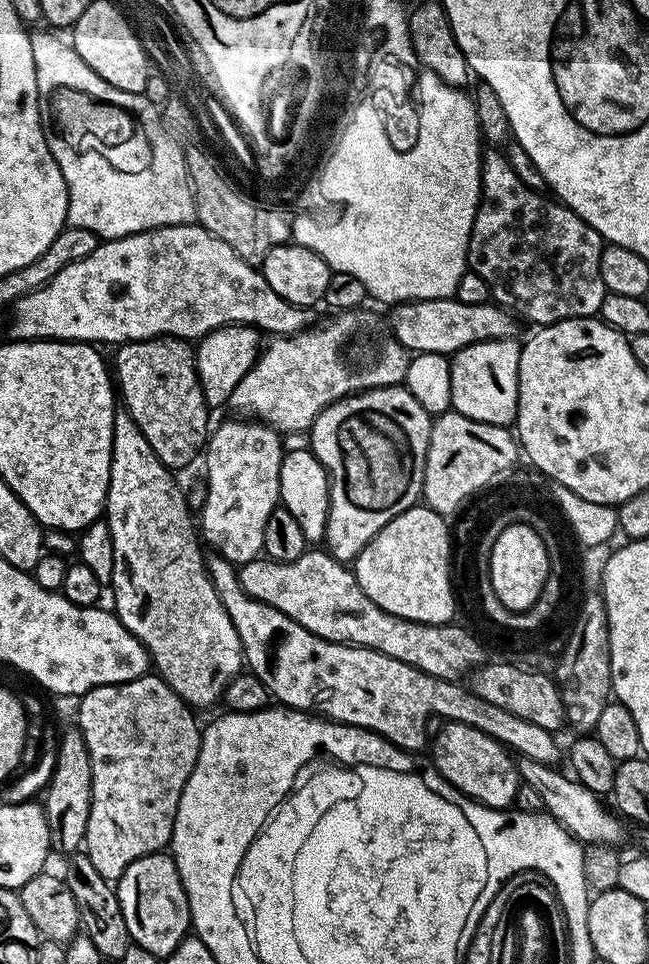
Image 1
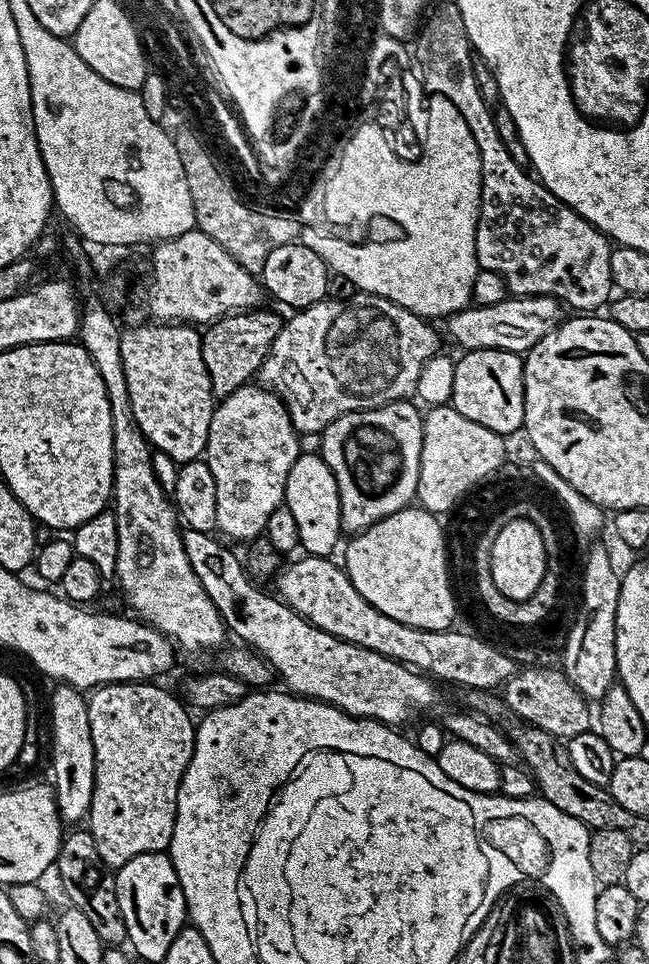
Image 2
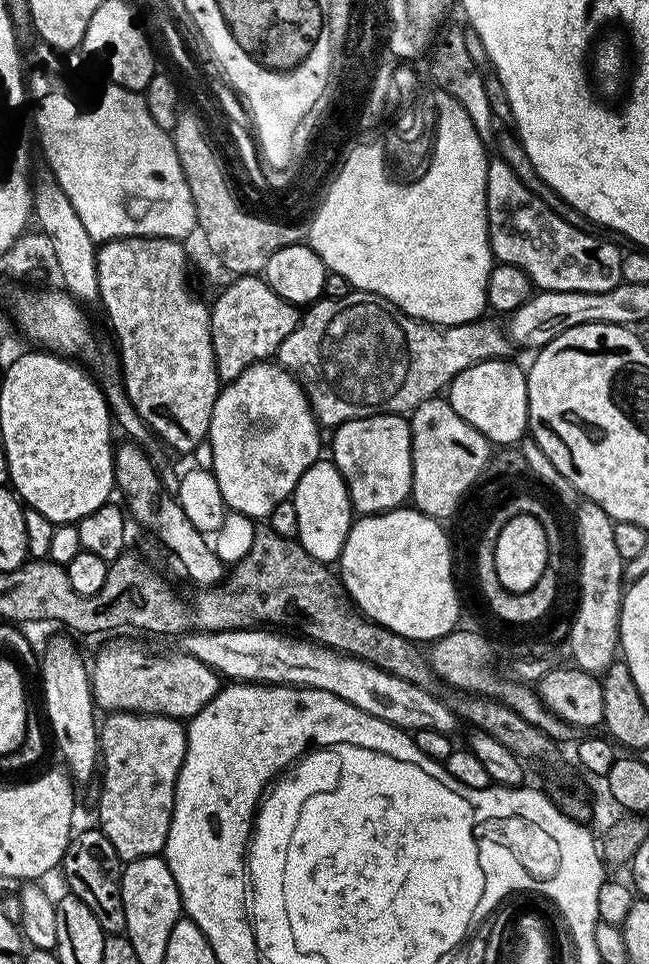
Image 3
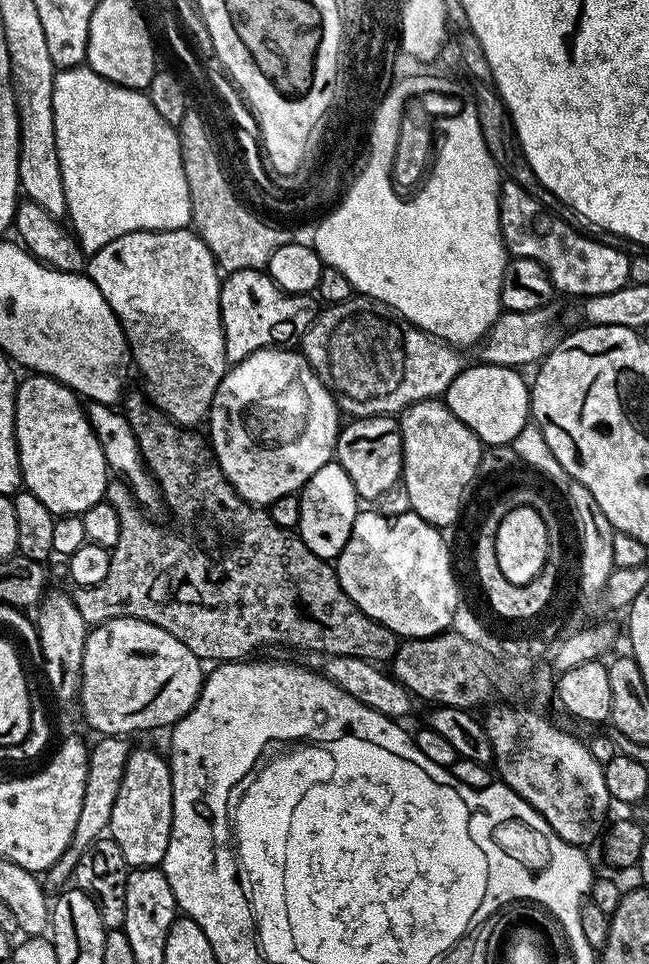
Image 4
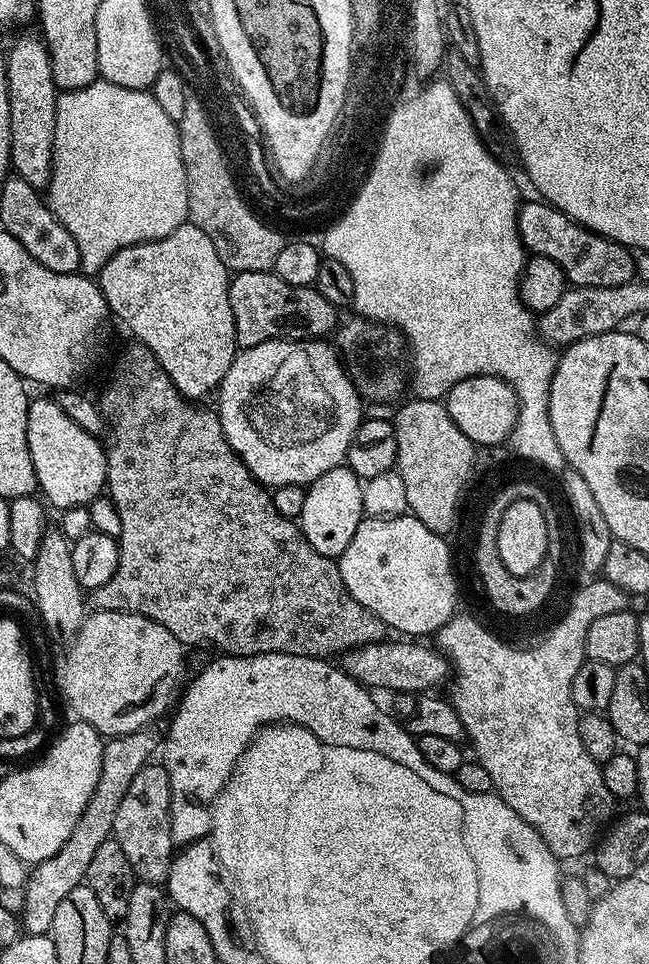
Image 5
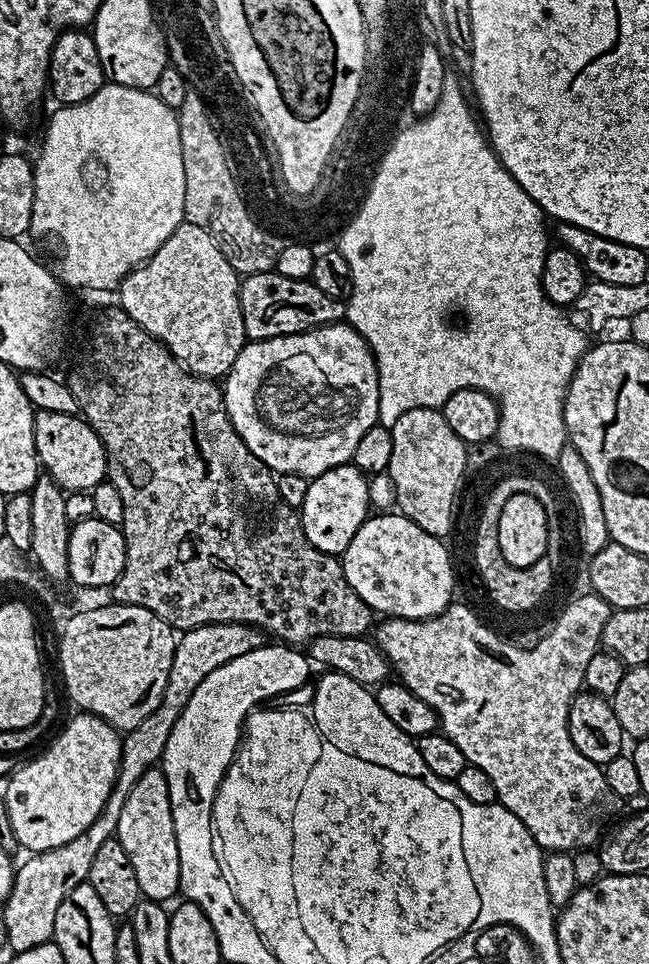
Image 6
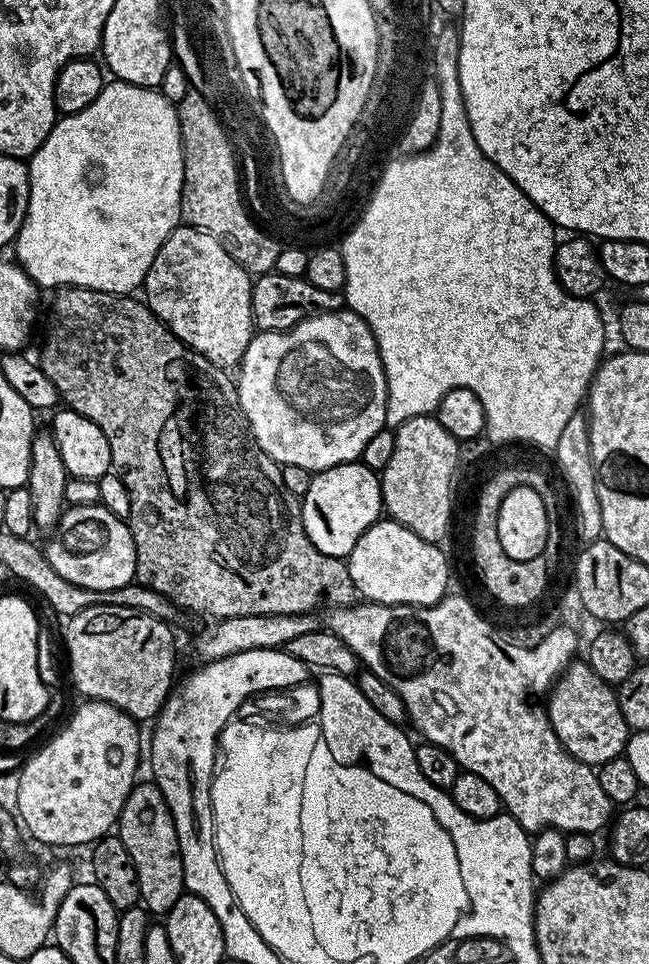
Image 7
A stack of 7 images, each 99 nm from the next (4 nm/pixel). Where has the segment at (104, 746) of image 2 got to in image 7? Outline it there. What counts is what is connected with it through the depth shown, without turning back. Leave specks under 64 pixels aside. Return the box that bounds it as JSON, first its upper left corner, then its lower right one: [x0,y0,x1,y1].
[118,783,185,914]

